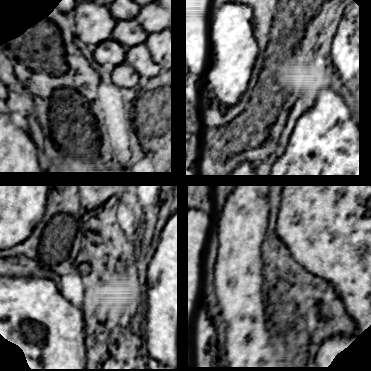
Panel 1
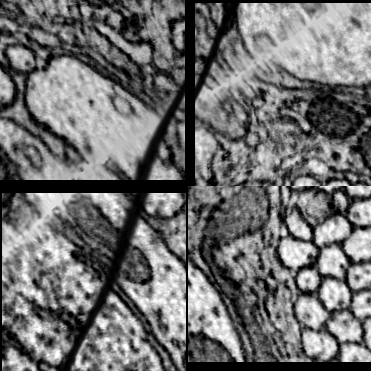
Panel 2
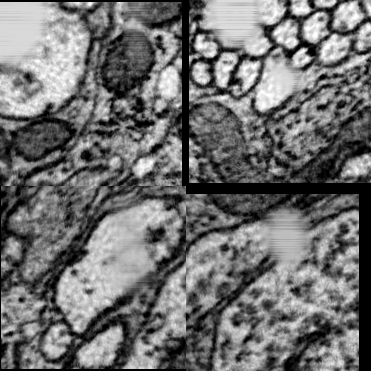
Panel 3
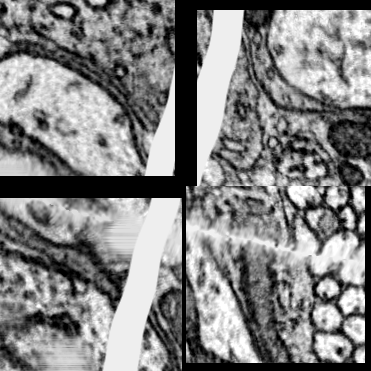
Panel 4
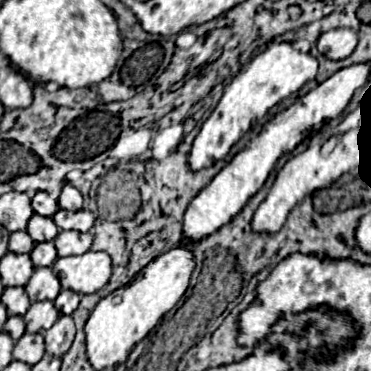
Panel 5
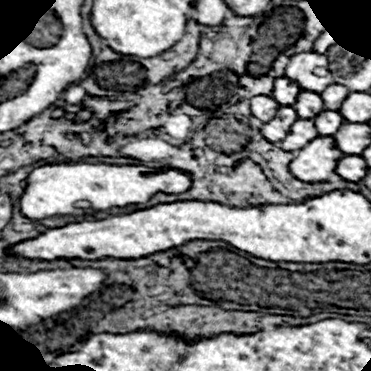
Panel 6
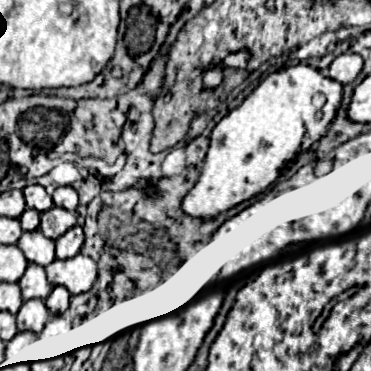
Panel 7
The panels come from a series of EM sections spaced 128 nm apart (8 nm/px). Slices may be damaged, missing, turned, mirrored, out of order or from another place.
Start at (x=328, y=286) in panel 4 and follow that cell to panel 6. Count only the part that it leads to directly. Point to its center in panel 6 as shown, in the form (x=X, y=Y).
(x=354, y=167)

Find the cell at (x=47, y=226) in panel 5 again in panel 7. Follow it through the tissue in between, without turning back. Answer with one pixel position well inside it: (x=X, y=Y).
(x=29, y=221)

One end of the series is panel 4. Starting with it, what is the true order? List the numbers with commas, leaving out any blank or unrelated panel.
4, 2, 7, 3, 1, 5, 6

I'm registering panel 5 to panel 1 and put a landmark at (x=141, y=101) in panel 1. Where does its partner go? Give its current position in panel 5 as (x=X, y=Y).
(x=100, y=194)

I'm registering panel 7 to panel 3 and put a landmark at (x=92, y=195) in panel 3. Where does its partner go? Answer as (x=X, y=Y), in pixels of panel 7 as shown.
(x=197, y=112)

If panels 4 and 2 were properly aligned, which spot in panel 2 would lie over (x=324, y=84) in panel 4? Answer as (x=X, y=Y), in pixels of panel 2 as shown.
(x=307, y=58)

